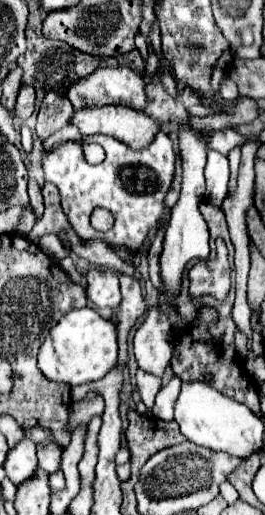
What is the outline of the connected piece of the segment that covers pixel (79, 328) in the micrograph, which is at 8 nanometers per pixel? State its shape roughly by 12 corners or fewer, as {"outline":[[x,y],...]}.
{"outline":[[66,313],[38,351],[46,379],[102,379],[118,361],[116,325]]}

